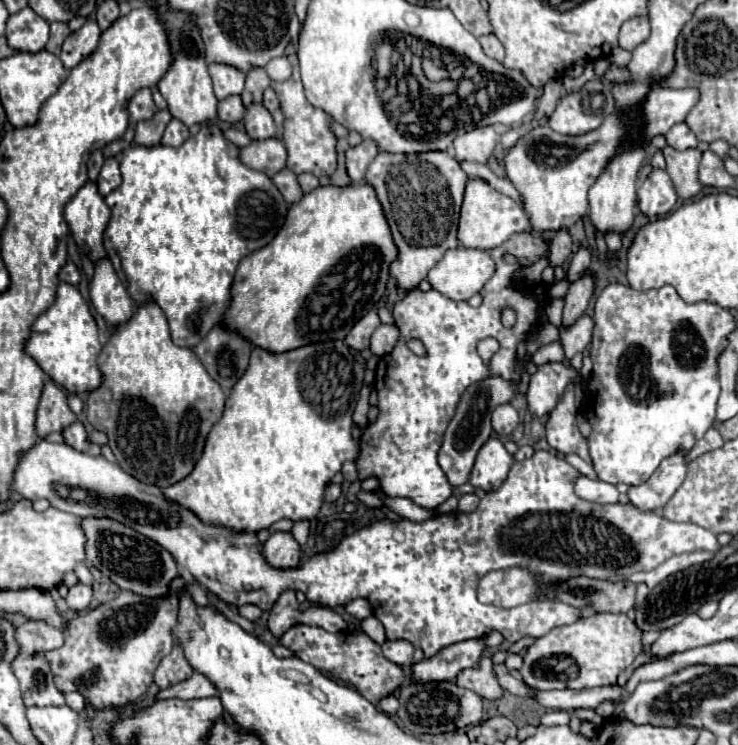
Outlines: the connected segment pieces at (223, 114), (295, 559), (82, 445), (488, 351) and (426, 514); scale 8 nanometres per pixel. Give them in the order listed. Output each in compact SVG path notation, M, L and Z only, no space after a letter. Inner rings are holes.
M239 95L219 101L219 111L217 111L219 121L233 125L233 123L239 123L243 119L243 115L245 115L245 107L243 107Z
M273 533L263 545L263 557L275 569L293 569L299 565L299 543L291 533Z
M75 421L73 425L63 429L63 439L65 439L67 445L71 445L77 451L87 451L87 447L89 447L87 431L85 431L85 427L79 421Z
M494 338L483 339L477 346L478 353L483 358L485 364L489 363L490 359L498 349L499 343Z
M379 495L379 497L385 501L385 506L400 517L413 521L413 523L423 523L423 521L427 521L433 515L429 509L423 509L423 507L415 505L410 499L387 499L385 495Z

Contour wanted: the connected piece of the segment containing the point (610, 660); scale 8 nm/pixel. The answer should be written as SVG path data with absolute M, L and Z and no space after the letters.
M589 615L571 625L555 627L535 639L523 657L521 675L527 685L539 691L601 687L615 683L617 675L627 669L641 651L641 629L627 615Z

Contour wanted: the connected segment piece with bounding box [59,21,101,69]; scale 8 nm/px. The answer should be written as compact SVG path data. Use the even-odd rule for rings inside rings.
M87 21L79 31L71 33L61 49L61 63L65 69L73 69L79 65L83 59L87 59L99 45L101 39L101 29L97 27L95 21Z

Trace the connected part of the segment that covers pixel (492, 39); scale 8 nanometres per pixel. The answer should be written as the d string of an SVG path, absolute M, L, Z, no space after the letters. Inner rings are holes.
M485 35L485 37L479 39L479 43L481 43L481 47L483 47L483 51L485 51L487 57L491 57L491 59L503 63L503 59L505 59L505 51L503 51L501 41L499 41L495 35Z

